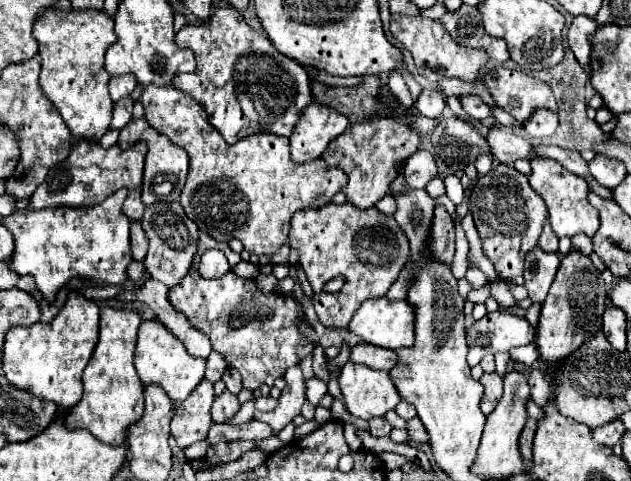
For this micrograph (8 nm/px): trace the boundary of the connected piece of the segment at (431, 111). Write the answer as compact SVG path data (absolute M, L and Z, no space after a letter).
M422 89L420 97L418 97L418 103L416 103L416 109L420 115L426 115L426 117L440 117L442 115L442 109L446 107L446 99L440 91L436 89Z

